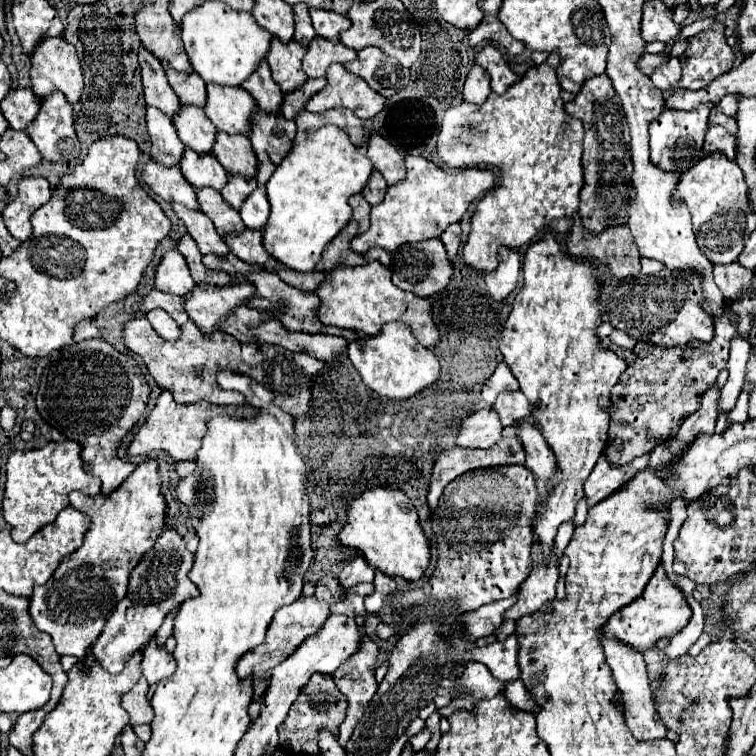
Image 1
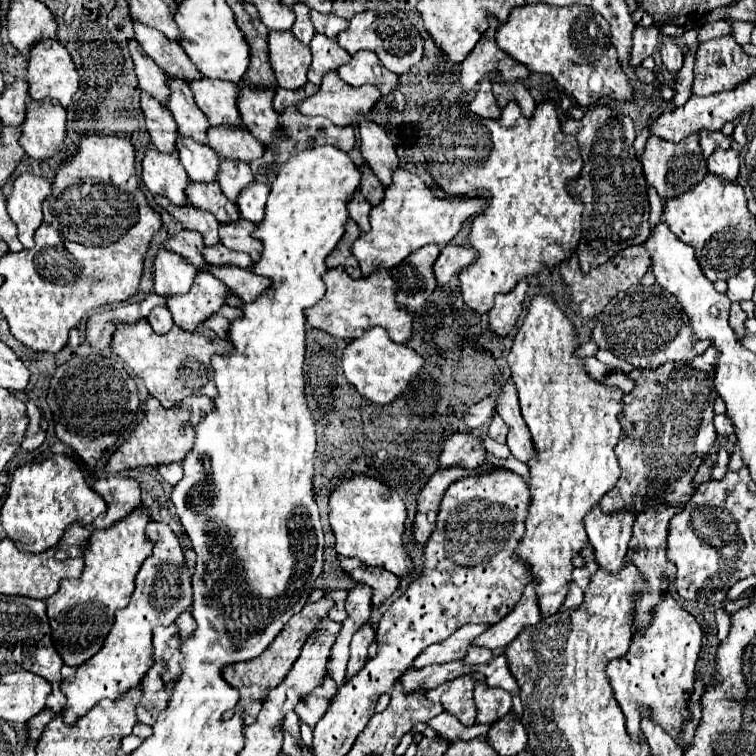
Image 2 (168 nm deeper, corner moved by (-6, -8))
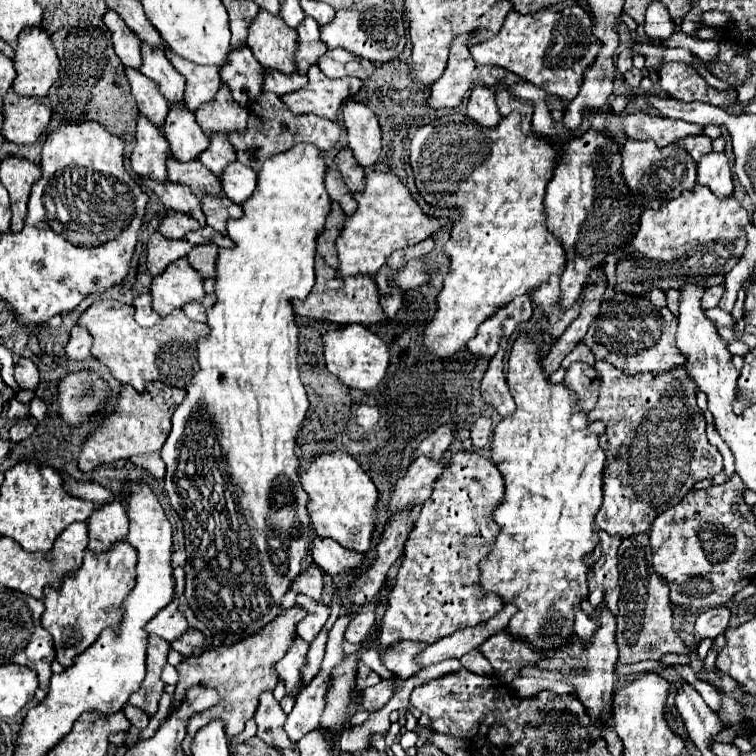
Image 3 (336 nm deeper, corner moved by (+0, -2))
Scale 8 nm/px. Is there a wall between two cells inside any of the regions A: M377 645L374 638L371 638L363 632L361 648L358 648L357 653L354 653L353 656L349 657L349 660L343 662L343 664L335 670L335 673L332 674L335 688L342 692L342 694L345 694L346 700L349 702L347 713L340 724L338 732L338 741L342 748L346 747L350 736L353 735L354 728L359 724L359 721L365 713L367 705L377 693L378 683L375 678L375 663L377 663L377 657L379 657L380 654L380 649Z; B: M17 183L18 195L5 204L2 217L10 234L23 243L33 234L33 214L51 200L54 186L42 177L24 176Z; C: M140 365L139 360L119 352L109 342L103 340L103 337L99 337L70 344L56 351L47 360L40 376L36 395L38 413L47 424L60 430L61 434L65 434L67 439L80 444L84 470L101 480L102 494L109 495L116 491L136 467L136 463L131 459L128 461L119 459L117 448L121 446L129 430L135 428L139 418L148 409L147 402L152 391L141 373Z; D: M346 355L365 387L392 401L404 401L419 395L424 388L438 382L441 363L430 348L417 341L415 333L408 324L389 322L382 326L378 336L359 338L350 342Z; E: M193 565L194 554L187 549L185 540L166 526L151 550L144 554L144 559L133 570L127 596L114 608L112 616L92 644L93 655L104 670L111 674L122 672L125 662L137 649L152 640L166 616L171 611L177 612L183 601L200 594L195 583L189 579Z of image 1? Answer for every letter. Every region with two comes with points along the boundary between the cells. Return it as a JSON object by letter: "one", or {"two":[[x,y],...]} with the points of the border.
{"A":"one","B":"one","C":"one","D":"one","E":"one"}

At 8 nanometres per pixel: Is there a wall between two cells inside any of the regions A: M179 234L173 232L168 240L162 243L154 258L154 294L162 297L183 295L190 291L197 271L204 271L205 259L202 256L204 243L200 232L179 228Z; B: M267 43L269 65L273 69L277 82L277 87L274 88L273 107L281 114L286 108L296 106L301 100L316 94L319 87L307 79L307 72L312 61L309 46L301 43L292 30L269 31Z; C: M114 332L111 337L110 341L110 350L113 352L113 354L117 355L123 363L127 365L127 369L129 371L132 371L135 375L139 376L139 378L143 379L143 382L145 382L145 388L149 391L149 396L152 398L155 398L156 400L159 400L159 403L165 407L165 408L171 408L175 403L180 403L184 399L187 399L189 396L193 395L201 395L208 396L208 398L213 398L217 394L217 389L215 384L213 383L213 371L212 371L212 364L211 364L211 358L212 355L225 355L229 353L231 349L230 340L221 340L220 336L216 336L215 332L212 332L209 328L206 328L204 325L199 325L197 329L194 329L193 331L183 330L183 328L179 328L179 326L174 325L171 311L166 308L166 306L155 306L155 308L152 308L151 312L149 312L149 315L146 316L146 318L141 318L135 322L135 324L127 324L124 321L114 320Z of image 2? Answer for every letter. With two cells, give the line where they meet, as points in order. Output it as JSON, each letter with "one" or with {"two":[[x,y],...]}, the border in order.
{"A":{"two":[[161,246],[179,253],[197,270]]},"B":{"two":[[307,80],[301,87],[294,89],[277,87]]},"C":{"two":[[146,318],[146,321],[156,333],[162,334],[174,325]]}}

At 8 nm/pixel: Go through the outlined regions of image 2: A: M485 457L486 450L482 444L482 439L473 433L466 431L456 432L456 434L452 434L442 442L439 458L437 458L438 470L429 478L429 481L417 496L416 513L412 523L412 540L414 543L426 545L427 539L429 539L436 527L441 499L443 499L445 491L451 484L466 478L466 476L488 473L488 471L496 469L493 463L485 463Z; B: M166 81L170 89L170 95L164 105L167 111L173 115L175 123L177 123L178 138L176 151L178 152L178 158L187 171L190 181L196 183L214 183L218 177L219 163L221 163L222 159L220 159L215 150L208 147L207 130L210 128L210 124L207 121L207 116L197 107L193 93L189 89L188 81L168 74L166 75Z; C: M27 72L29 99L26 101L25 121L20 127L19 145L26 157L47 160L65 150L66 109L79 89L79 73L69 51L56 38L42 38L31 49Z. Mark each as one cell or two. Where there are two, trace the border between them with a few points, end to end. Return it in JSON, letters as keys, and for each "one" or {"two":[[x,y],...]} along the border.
{"A":{"two":[[484,463],[474,468],[452,466],[438,469]]},"B":{"two":[[178,135],[185,135],[197,142],[206,143]]},"C":{"two":[[29,98],[36,100],[51,98],[66,108]]}}

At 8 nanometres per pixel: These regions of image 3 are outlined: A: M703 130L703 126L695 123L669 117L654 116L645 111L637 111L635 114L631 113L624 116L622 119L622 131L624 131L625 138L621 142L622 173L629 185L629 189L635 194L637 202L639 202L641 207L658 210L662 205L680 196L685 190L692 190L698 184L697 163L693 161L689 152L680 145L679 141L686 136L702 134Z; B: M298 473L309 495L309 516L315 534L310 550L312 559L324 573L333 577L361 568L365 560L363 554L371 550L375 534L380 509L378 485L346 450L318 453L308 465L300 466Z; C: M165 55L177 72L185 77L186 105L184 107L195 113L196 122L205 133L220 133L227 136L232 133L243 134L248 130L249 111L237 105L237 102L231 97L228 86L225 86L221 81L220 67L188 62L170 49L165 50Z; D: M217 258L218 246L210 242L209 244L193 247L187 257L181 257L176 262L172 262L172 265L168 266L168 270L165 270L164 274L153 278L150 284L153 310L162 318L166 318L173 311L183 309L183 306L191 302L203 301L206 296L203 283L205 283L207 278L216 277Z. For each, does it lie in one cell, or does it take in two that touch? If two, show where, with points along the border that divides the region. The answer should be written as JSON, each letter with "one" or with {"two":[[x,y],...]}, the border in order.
{"A":{"two":[[625,138],[652,139],[659,146],[678,142]]},"B":{"two":[[315,535],[330,537],[344,547],[362,554]]},"C":{"two":[[222,83],[215,96],[195,113]]},"D":{"two":[[187,257],[188,263],[204,279]]}}

